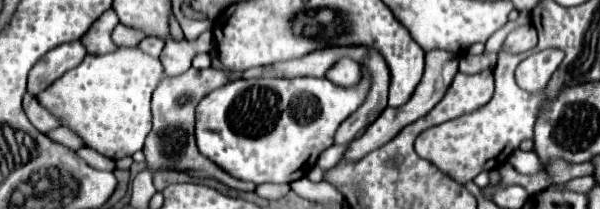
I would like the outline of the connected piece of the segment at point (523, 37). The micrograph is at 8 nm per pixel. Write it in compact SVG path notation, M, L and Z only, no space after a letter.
M522 25L522 27L516 27L514 31L508 33L508 37L504 39L500 51L524 53L524 51L530 51L536 45L536 41L538 41L536 29L532 25Z

